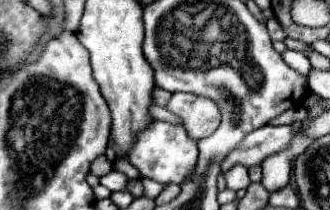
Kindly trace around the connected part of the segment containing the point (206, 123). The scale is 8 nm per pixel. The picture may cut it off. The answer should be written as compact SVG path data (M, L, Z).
M178 92L172 94L166 110L176 114L184 122L188 136L196 138L196 142L210 136L220 126L220 110L210 98Z

